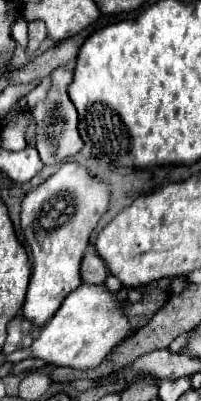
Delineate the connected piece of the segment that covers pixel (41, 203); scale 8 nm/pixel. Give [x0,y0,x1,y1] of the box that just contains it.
[20,162,108,326]

